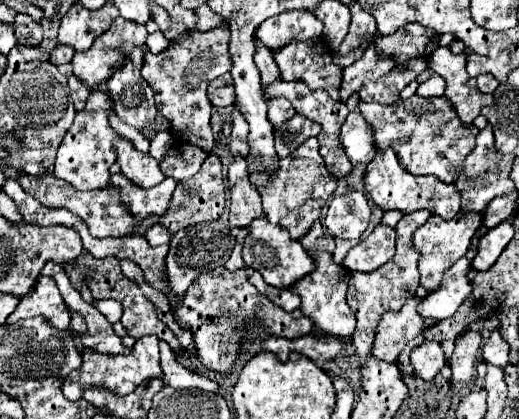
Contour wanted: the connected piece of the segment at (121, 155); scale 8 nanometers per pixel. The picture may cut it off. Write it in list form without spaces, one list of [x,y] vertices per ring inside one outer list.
[[[119,138],[115,148],[117,148],[117,164],[121,166],[121,172],[133,184],[141,188],[153,188],[167,178],[159,170],[159,162],[153,156],[135,150],[135,146],[129,140]]]

